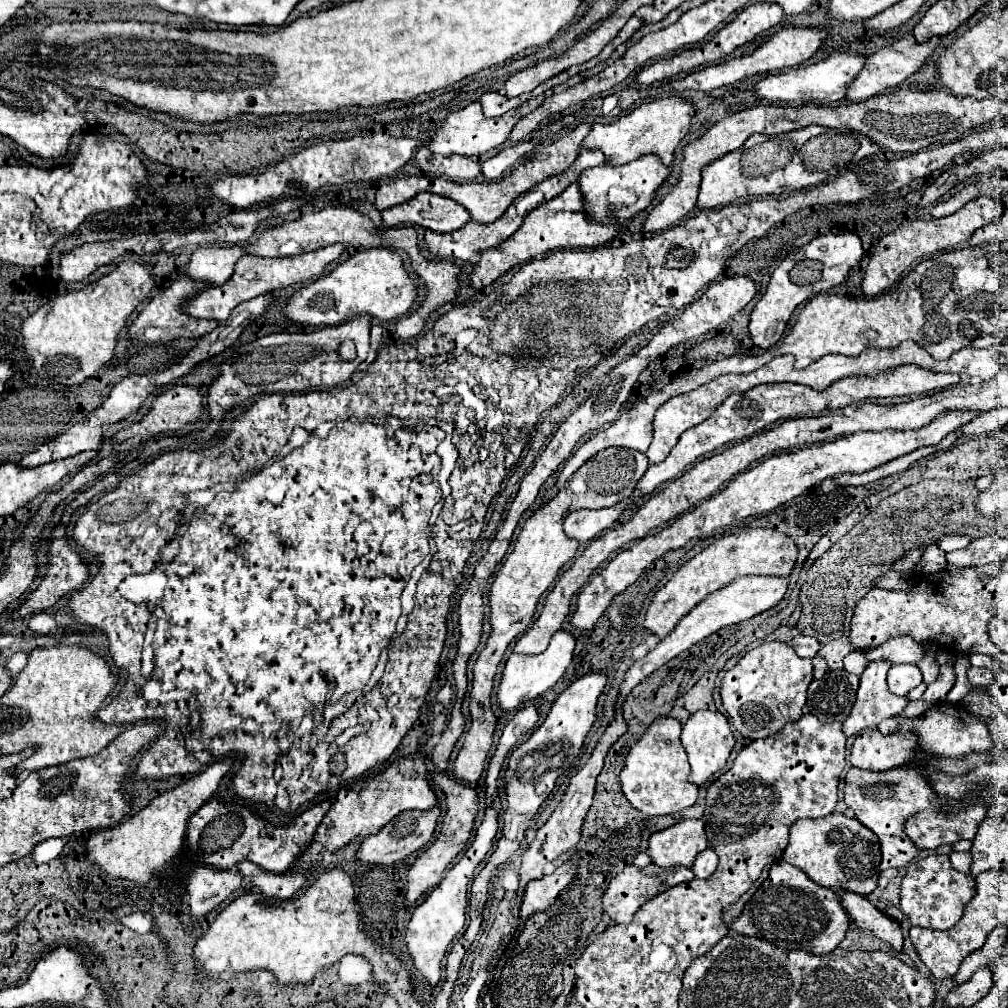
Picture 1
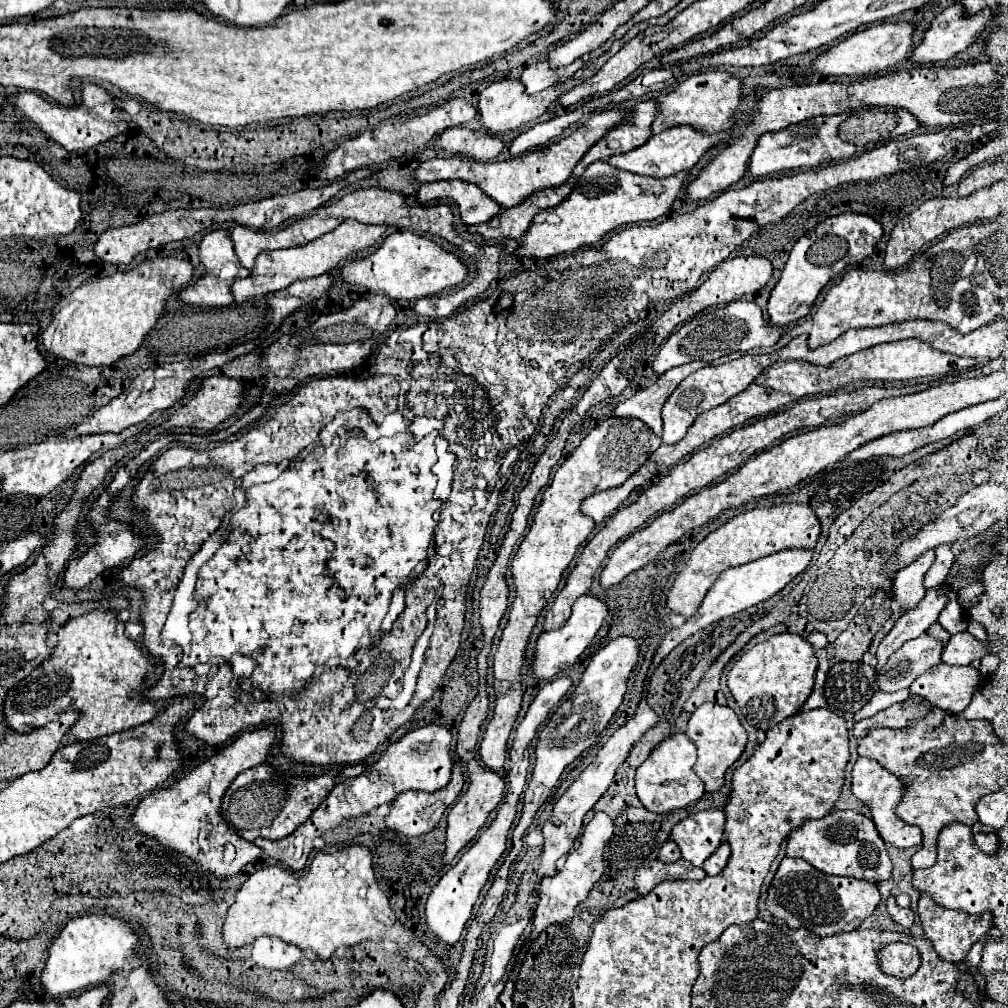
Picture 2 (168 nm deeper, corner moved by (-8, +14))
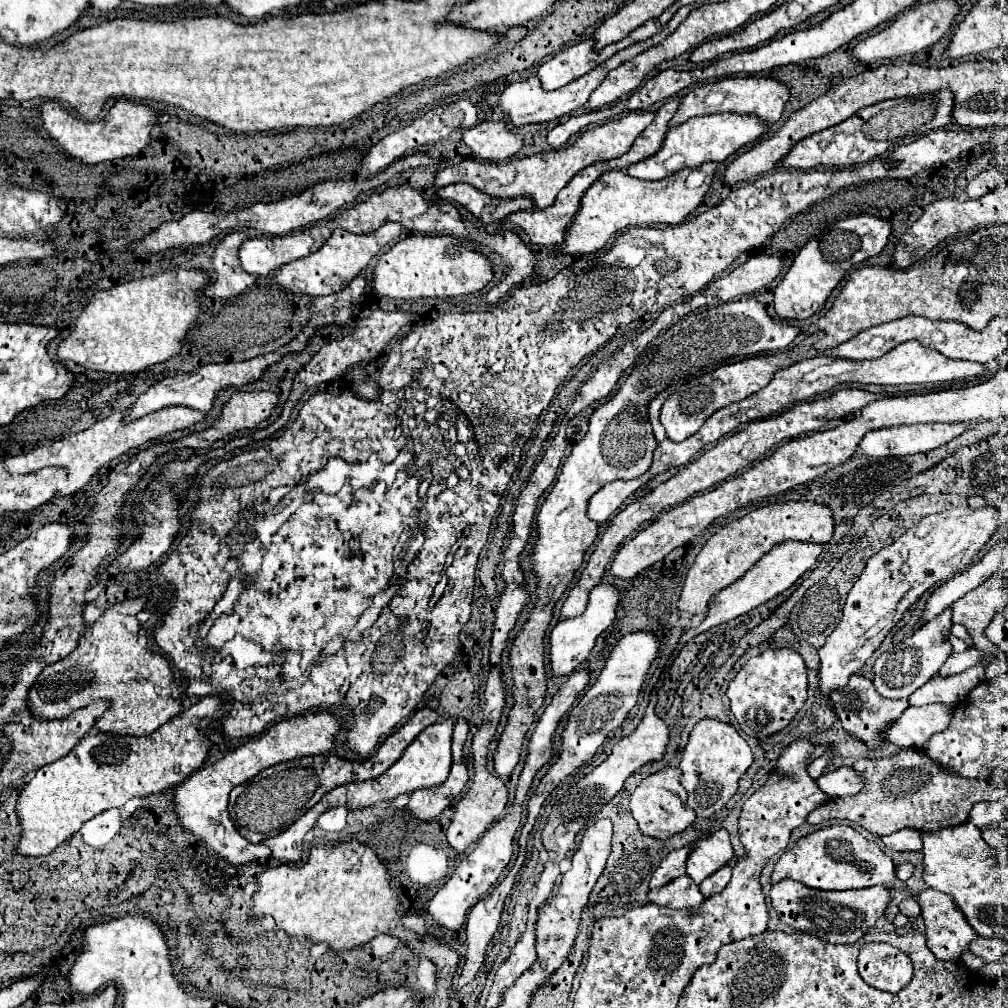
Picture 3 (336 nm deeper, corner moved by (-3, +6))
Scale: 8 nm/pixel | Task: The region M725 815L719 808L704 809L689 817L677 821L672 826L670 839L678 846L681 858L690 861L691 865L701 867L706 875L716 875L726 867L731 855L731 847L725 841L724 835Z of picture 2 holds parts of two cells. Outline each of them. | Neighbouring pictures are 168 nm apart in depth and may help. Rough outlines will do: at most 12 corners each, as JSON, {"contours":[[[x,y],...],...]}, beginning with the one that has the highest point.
{"contours":[[[704,809],[677,821],[670,839],[702,867],[725,840],[725,815]],[[722,840],[701,869],[716,875],[726,867],[730,845]]]}

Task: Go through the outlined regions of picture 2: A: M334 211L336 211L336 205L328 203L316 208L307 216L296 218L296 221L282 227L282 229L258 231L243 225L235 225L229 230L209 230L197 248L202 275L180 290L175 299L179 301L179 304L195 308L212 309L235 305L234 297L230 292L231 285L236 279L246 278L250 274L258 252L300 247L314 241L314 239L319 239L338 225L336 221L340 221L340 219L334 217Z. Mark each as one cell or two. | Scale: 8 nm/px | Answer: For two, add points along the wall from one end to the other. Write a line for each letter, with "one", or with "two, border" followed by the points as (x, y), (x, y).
A: two, border (229, 230), (228, 235), (235, 256), (249, 270)

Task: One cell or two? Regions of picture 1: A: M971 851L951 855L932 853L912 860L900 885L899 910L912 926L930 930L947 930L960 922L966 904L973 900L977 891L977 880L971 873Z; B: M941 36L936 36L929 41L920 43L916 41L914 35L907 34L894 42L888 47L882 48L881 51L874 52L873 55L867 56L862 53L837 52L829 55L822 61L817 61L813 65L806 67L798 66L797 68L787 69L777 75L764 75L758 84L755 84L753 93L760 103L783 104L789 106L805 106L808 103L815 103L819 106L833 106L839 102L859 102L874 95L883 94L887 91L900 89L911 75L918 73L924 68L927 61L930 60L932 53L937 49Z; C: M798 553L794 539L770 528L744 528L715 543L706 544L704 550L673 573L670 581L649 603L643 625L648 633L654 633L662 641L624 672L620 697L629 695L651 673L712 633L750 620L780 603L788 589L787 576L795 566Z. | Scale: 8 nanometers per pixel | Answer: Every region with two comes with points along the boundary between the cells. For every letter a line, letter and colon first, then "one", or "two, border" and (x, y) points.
A: two, border (949, 855), (951, 864), (957, 870), (968, 874)
B: two, border (867, 56), (862, 68), (857, 73), (857, 77), (847, 87), (846, 100)
C: two, border (786, 576), (770, 574), (737, 576), (728, 584), (708, 594), (666, 636), (661, 638)

